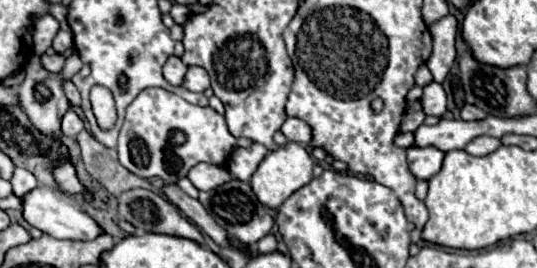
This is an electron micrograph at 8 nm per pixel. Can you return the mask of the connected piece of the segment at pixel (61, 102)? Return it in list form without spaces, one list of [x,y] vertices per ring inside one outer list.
[[[31,57],[29,63],[25,65],[27,77],[25,81],[17,87],[17,99],[19,99],[19,107],[27,113],[31,125],[35,129],[39,129],[39,133],[43,133],[45,137],[49,137],[51,141],[57,141],[57,137],[61,135],[61,119],[69,109],[69,101],[61,89],[61,83],[65,79],[71,77],[71,73],[67,71],[67,67],[61,73],[49,73],[41,67],[39,57]]]

